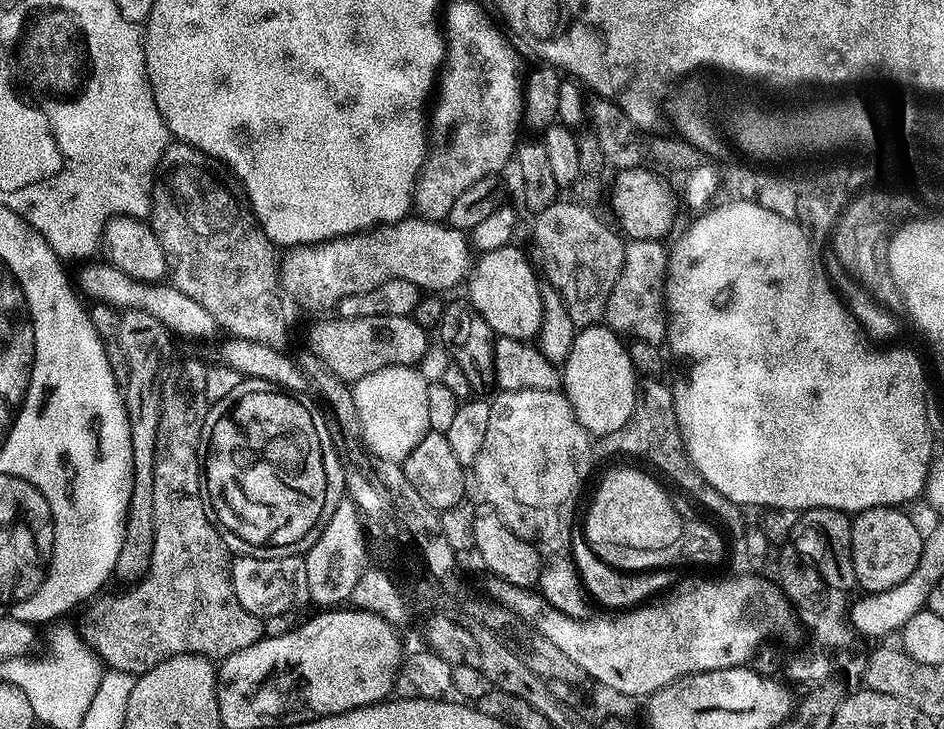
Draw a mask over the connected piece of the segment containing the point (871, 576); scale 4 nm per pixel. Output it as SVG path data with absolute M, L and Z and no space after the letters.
M871 508L851 517L854 574L865 593L890 590L898 582L906 582L922 558L925 533L904 512L900 508Z

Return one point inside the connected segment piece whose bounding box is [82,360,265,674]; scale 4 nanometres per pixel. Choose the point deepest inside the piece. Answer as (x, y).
(185, 603)

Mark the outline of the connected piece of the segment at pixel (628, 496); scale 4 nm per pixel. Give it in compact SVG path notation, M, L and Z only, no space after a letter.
M616 468L604 476L596 488L596 497L588 508L582 535L589 544L613 544L616 548L633 548L636 552L658 554L664 547L676 547L685 525L672 500L660 489L659 479L651 480L644 472Z

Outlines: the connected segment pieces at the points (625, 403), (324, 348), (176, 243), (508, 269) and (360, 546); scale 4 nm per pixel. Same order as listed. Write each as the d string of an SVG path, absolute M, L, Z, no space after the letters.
M607 326L579 329L574 338L574 346L570 346L570 354L562 365L562 391L567 396L578 422L588 431L589 436L595 438L614 434L614 430L622 430L622 426L630 422L630 414L634 414L638 395L638 373L631 364L625 341Z
M354 316L324 320L312 332L316 357L347 382L374 374L386 367L413 367L430 346L429 329L418 326L411 316Z
M179 142L169 145L160 159L152 188L150 225L166 254L168 278L172 286L189 295L213 315L217 327L239 340L262 342L271 349L288 345L288 326L276 308L274 290L278 286L275 245L266 238L251 211L220 182L211 159L194 147Z
M509 246L482 252L475 257L466 281L466 299L475 312L482 314L496 336L532 342L539 337L542 326L540 285L537 271L532 270L516 246Z
M340 500L334 514L330 514L330 522L326 522L318 542L314 542L314 546L310 546L304 556L306 579L310 581L310 601L313 605L340 606L351 601L359 586L359 580L370 564L367 543L369 541L366 539L360 509L352 500Z

